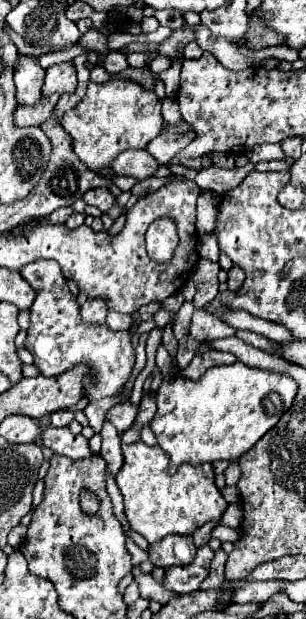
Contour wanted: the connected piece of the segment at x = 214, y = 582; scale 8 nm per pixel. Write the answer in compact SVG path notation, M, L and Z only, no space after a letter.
M222 550L216 552L212 564L210 564L210 574L208 578L200 584L200 590L208 590L208 588L214 588L214 590L220 590L220 586L224 584L224 562L226 562L226 554Z

